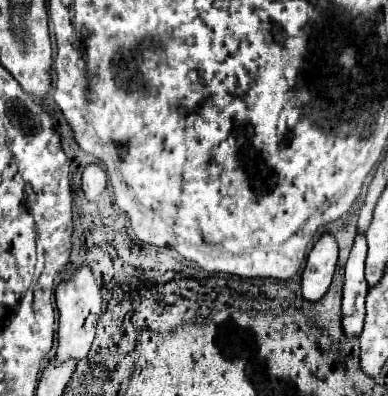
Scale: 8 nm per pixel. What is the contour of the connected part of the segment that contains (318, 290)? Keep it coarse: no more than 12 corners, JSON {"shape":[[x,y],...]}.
{"shape":[[324,234],[308,254],[302,296],[318,302],[330,288],[338,244]]}

